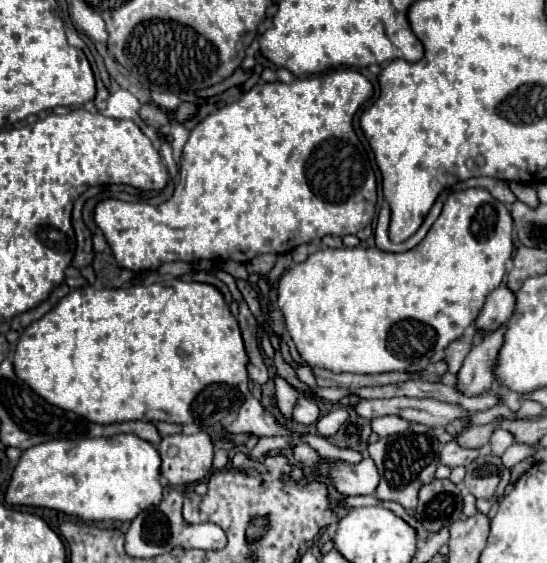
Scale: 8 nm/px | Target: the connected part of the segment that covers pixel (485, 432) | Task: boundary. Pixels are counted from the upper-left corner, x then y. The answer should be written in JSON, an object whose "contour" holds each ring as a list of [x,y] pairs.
{"contour":[[[497,420],[491,424],[485,424],[485,426],[469,424],[469,428],[461,428],[461,432],[457,434],[455,440],[463,448],[481,448],[483,444],[489,442],[495,428],[497,428]]]}

